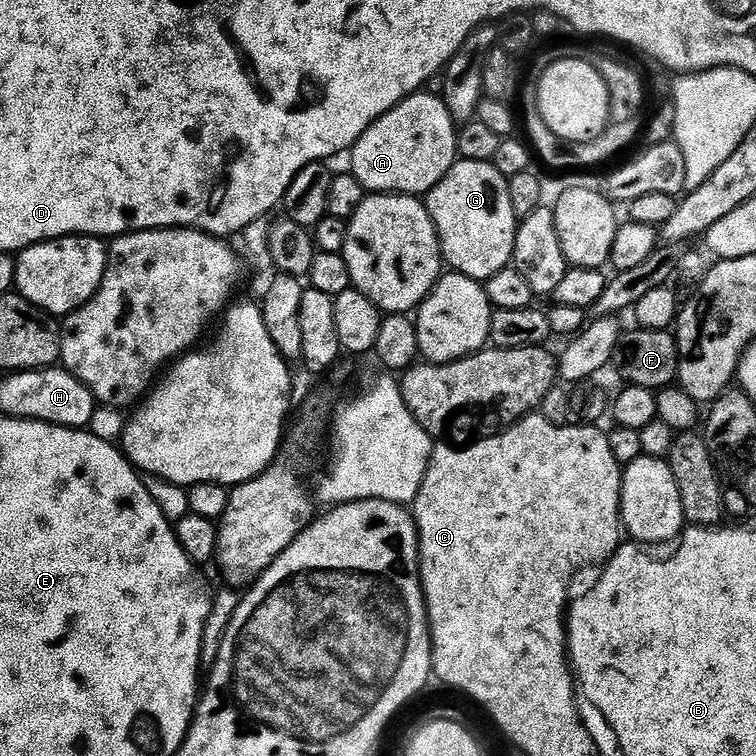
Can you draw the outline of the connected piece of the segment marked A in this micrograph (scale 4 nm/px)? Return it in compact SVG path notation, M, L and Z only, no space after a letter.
M421 90L414 96L408 96L403 102L396 105L395 108L390 109L385 116L378 118L373 124L364 131L358 138L358 142L353 144L350 149L350 157L352 156L352 168L350 168L351 175L358 178L358 182L362 182L362 186L369 193L372 194L399 194L402 196L415 196L417 198L423 197L434 186L438 186L438 182L442 182L442 178L446 178L446 174L452 169L452 165L458 159L456 150L456 138L458 135L457 121L452 119L450 110L444 104L443 99L439 95L431 96L428 90Z

